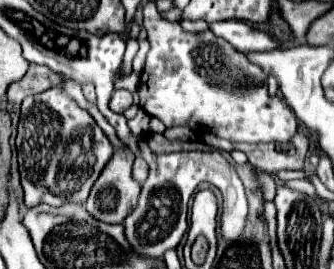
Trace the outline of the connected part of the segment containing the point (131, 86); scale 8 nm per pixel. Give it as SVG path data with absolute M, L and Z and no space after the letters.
M132 71L129 75L117 79L114 83L114 91L123 88L133 93L137 90L140 81L140 76L140 73Z

